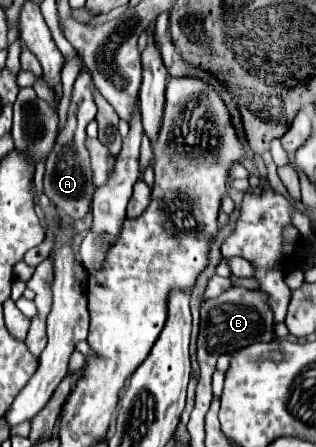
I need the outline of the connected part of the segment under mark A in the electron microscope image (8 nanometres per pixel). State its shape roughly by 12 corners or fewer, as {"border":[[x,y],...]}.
{"border":[[83,70],[65,126],[45,160],[43,192],[83,220],[95,196],[87,124],[93,82]]}

